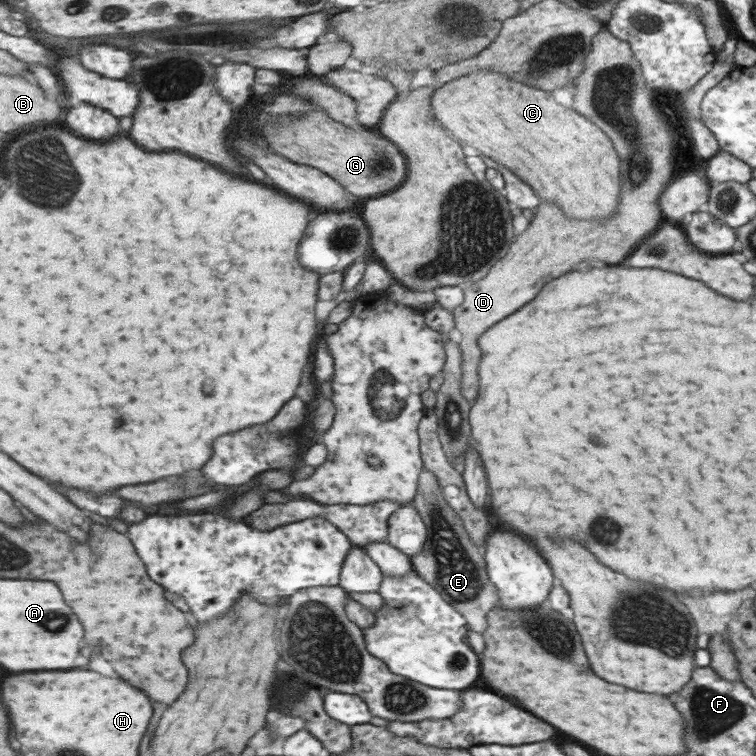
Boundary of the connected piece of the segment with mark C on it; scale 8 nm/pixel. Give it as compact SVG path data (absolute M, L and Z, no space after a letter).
M480 71L477 74L468 74L461 76L459 78L454 78L449 80L440 86L435 88L433 93L431 93L429 102L431 113L433 118L442 126L442 128L451 132L459 142L463 142L462 145L468 145L473 148L477 148L483 156L491 158L493 162L501 164L503 168L507 168L511 174L515 174L519 180L523 180L531 190L535 190L533 194L537 194L539 198L543 198L545 202L553 202L555 206L559 206L559 210L563 210L563 214L567 218L577 218L577 220L591 220L593 216L597 220L605 220L609 218L611 214L615 214L615 208L617 208L617 196L619 196L619 158L615 154L615 150L611 148L611 142L609 138L595 126L591 124L589 120L585 120L583 116L579 116L577 112L573 110L567 110L567 106L563 106L563 102L559 102L559 98L551 98L547 92L541 92L537 88L529 88L525 84L519 84L519 82L513 82L509 78L505 78L501 72L491 72L491 71Z

